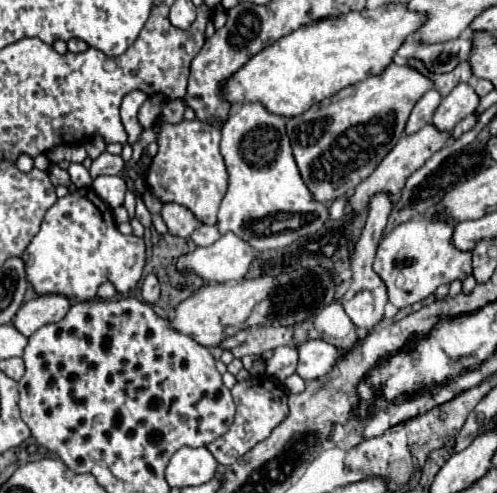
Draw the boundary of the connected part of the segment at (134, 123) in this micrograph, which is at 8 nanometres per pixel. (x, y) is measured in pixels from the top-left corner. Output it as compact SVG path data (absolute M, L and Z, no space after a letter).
M132 90L130 94L126 94L122 98L120 116L122 116L122 124L128 132L128 144L134 144L142 134L142 126L138 124L138 110L146 98L148 98L148 94L142 94L142 90Z

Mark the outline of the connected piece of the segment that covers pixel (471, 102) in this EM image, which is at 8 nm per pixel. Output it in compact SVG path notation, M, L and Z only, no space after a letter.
M458 84L448 96L444 96L442 104L438 106L432 124L438 130L452 130L462 118L476 112L480 96L474 92L470 84Z

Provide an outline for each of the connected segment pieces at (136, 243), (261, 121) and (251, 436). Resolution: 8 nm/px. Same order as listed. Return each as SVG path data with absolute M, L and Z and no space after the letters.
M78 188L74 194L70 192L64 198L58 198L45 214L40 226L40 232L32 238L28 248L24 250L24 262L26 262L26 272L28 272L28 282L34 286L38 294L62 294L70 298L72 304L92 300L96 296L96 290L102 282L110 280L120 294L128 294L130 288L138 284L142 278L142 268L144 268L144 240L136 236L124 236L114 222L112 208L102 202L94 190L90 188Z
M242 104L230 112L228 122L222 128L220 152L228 170L228 192L218 210L218 230L220 234L234 232L242 240L250 242L256 250L290 246L300 238L316 234L328 220L328 204L316 202L308 186L302 182L300 170L290 150L286 136L286 118L270 114L262 104Z
M250 378L244 382L238 382L232 388L232 398L236 402L236 418L232 422L232 426L228 428L226 434L222 434L220 438L216 438L214 442L208 444L208 450L212 452L212 456L220 462L220 464L234 464L242 454L246 454L252 446L256 446L258 442L266 440L270 436L270 432L286 418L288 414L288 404L286 404L286 390L272 382L272 390L264 386L262 378Z

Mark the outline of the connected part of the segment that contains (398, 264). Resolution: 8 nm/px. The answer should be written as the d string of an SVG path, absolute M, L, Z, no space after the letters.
M434 212L418 220L406 220L382 238L374 256L374 272L388 286L390 302L396 308L408 308L422 302L434 294L438 286L466 280L472 274L472 250L464 252L454 246L454 226L454 220Z

